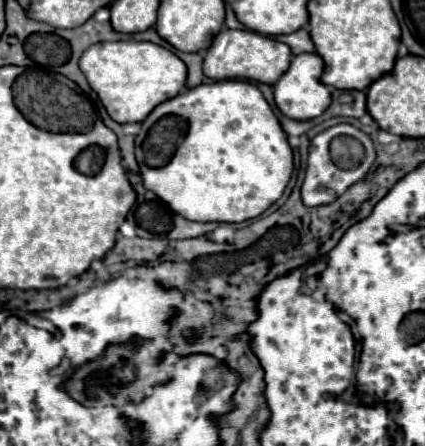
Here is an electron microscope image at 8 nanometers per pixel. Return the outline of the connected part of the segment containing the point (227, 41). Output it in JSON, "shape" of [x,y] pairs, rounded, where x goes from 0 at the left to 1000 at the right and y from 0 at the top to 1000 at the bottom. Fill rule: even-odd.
{"shape":[[[520,65],[515,78],[501,87],[496,105],[482,114],[478,164],[501,182],[591,177],[642,191],[675,159],[680,141],[685,141],[685,110],[671,96],[647,92],[638,83],[619,83],[581,65]]]}

